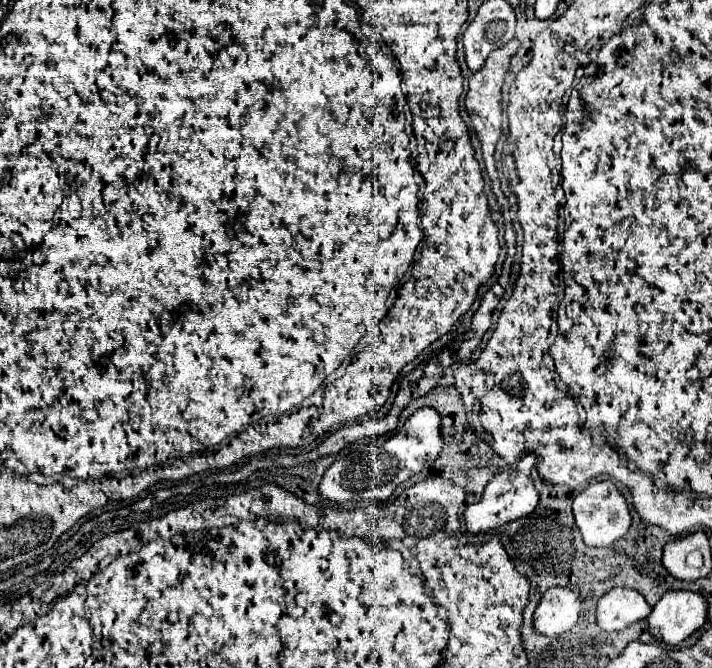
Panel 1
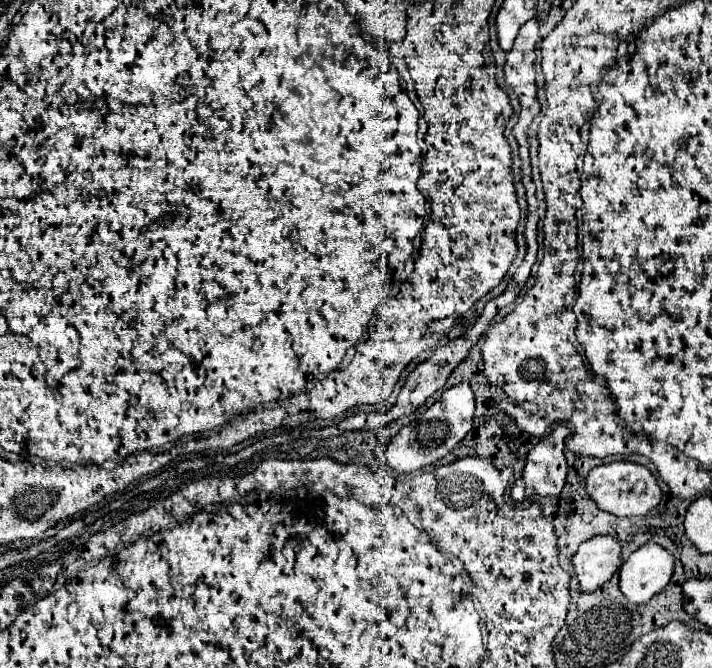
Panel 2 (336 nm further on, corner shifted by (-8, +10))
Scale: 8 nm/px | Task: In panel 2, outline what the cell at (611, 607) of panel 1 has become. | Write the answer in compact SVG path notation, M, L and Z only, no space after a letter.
M644 544L620 568L620 590L632 604L646 604L672 578L674 558L658 544Z

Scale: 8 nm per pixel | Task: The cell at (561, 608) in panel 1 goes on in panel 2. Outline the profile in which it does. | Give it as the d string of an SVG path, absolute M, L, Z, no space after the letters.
M594 536L580 544L572 564L578 588L590 594L620 568L620 544L612 536Z

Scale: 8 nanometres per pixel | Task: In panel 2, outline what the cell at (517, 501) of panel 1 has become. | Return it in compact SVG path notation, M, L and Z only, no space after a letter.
M556 426L548 436L544 436L526 456L526 466L522 472L522 478L518 478L512 486L512 500L524 502L526 498L538 494L538 496L558 496L560 490L566 484L566 456L564 456L564 440L570 436L570 430L566 426Z

